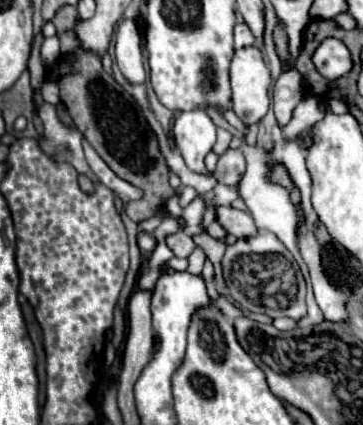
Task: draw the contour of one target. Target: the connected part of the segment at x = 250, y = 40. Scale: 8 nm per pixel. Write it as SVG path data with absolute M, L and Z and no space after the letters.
M245 22L235 26L235 48L243 48L243 46L253 46L257 40L253 36L253 32L249 30L249 26Z

